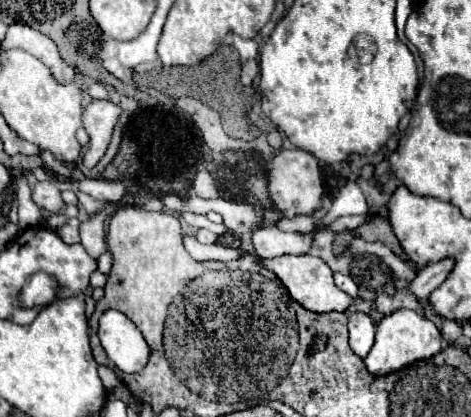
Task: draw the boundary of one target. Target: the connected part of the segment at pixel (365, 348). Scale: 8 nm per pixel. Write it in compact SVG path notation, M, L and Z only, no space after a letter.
M353 313L349 317L349 345L359 357L367 357L369 349L373 347L373 337L375 337L375 325L371 323L367 313Z

